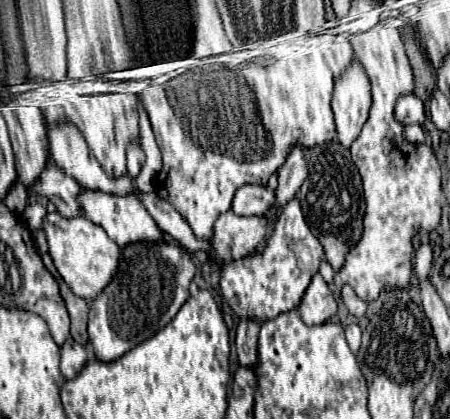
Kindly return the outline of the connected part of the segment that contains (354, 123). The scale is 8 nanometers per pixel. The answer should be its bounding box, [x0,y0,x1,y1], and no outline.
[332,59,370,147]

